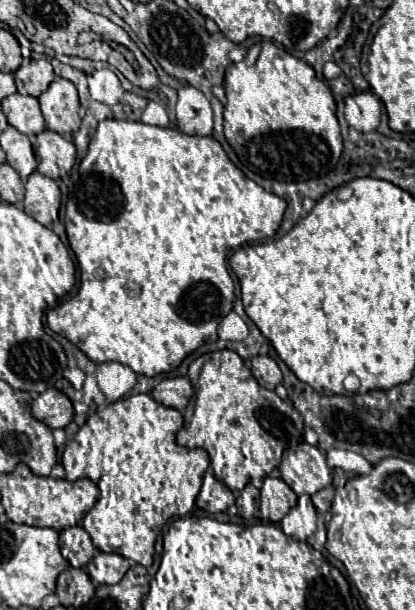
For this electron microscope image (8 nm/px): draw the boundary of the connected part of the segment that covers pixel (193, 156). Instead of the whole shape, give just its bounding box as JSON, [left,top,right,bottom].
[48,119,286,377]

